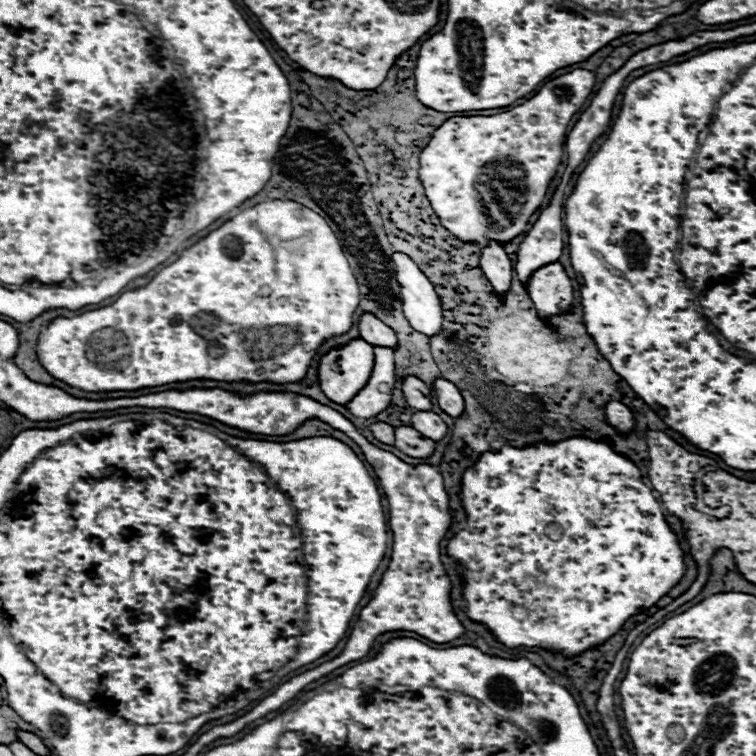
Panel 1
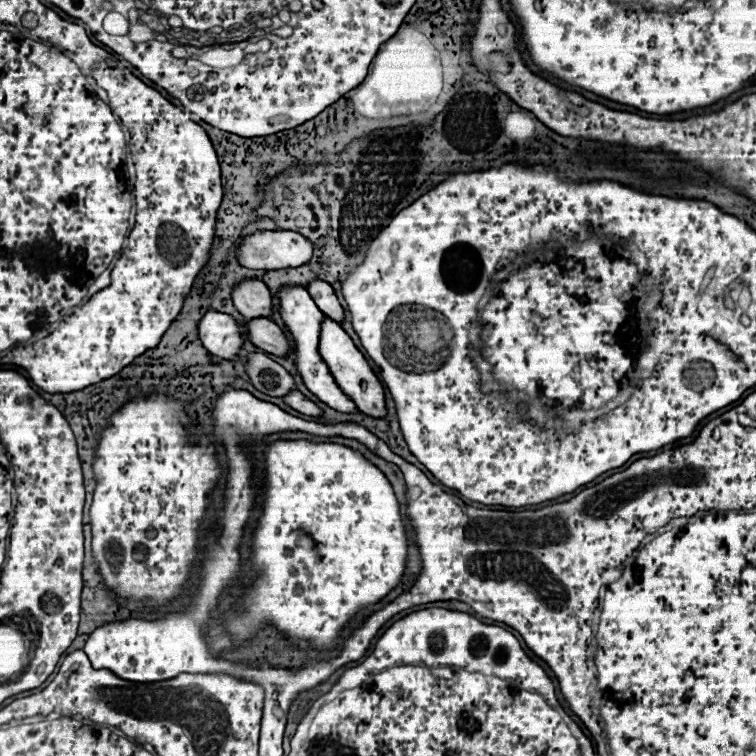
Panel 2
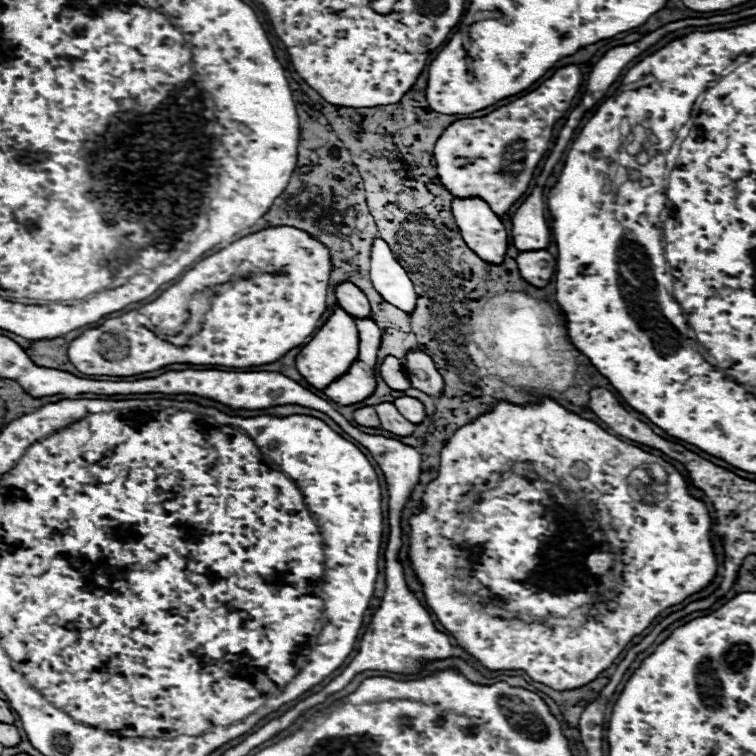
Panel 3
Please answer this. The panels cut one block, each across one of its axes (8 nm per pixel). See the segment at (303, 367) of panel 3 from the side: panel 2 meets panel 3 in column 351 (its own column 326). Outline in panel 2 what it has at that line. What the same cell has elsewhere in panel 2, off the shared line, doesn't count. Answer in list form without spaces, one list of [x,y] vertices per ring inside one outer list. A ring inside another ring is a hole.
[[[324,316],[322,320],[322,328],[320,328],[320,344],[318,344],[318,352],[322,356],[322,360],[326,362],[326,366],[330,366],[330,374],[334,376],[336,384],[340,386],[342,392],[346,392],[350,398],[354,398],[356,408],[368,416],[374,418],[382,418],[386,414],[386,404],[384,404],[384,388],[380,384],[380,380],[376,378],[376,374],[372,372],[370,364],[366,362],[366,358],[360,354],[360,350],[354,346],[354,342],[350,340],[350,336],[342,330],[342,326],[338,322],[332,322],[332,318]]]

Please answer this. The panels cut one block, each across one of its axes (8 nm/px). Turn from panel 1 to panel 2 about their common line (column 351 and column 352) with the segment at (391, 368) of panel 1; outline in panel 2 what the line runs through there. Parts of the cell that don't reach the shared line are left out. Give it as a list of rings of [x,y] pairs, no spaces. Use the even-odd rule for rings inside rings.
[[[282,286],[278,298],[280,298],[280,316],[282,316],[286,328],[288,328],[290,336],[292,336],[292,342],[294,342],[296,370],[302,376],[302,382],[306,384],[306,388],[314,396],[318,396],[324,404],[328,404],[330,408],[334,408],[338,412],[346,412],[346,414],[356,412],[356,404],[336,386],[332,374],[328,372],[328,366],[324,364],[324,360],[318,354],[318,336],[320,336],[320,324],[322,324],[324,314],[312,302],[308,290],[302,288],[302,286]]]

